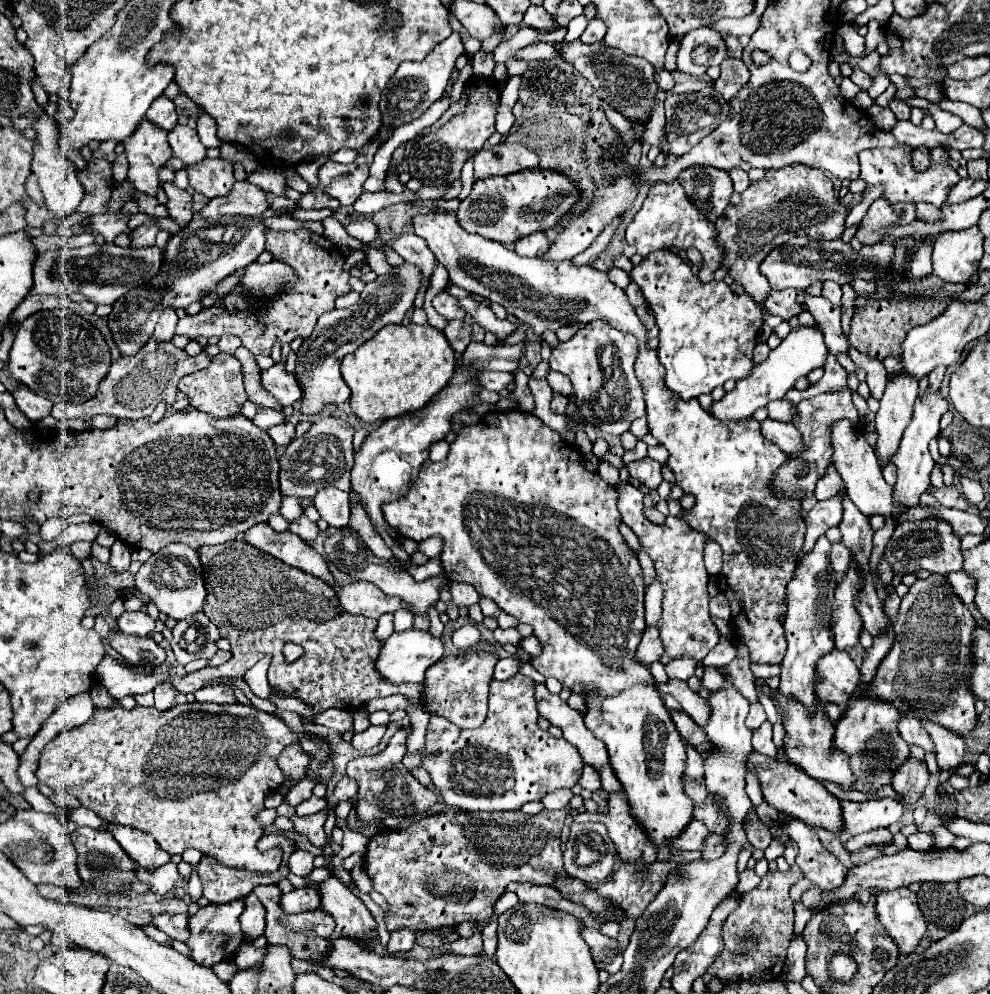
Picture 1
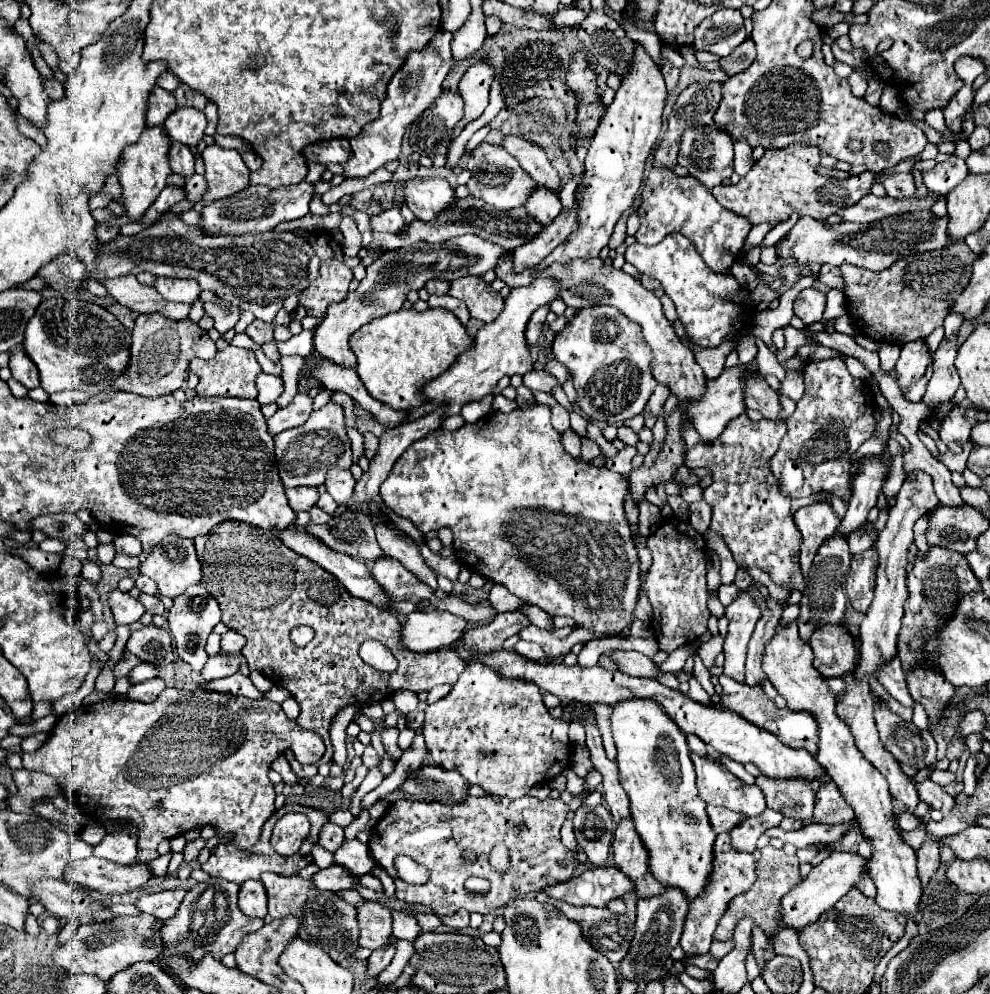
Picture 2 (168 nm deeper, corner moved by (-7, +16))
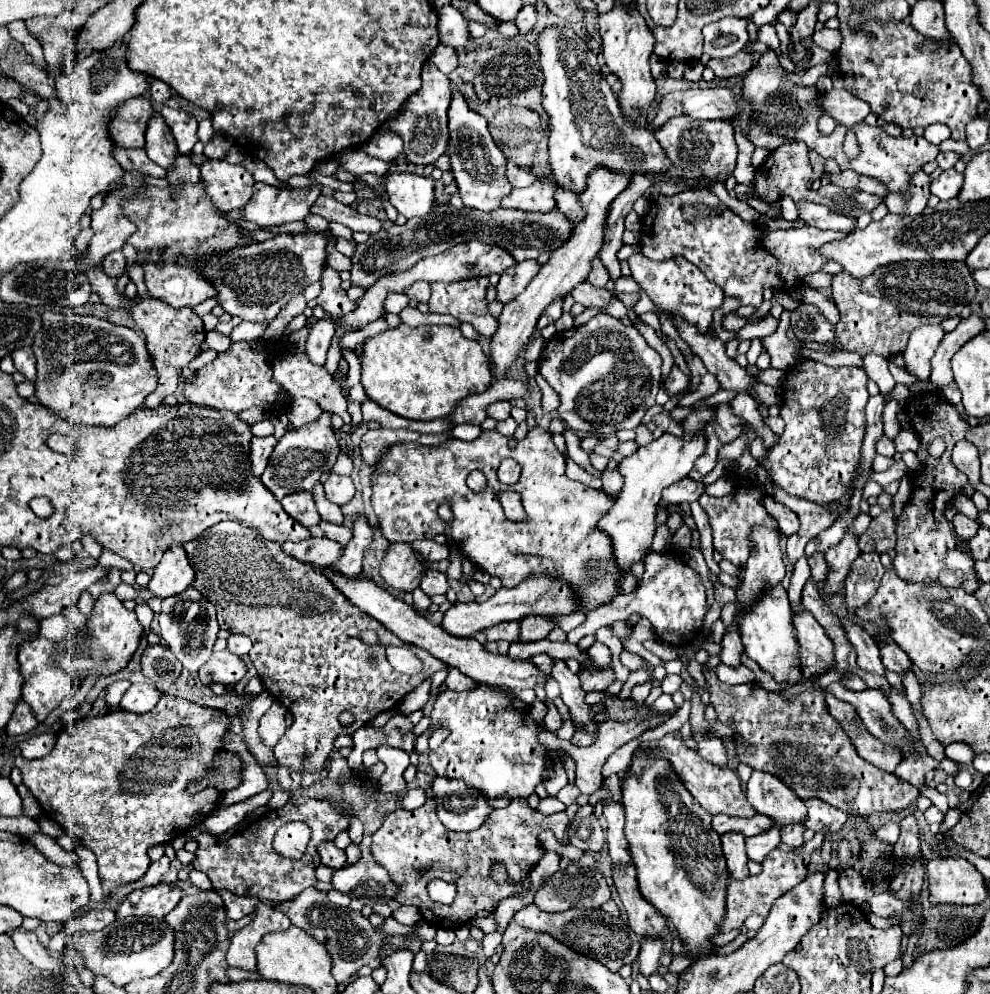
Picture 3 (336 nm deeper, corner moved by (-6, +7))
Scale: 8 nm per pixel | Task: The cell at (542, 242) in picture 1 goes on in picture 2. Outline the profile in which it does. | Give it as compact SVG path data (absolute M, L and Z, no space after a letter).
M538 188L538 190L530 196L530 200L528 200L528 204L526 204L526 210L528 210L528 214L530 214L534 220L540 220L540 224L548 226L548 224L552 224L552 220L560 214L562 204L560 204L558 196L552 194L552 190Z

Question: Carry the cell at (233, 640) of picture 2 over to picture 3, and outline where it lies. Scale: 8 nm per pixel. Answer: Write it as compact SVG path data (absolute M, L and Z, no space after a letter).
M231 635L227 641L229 641L227 649L231 649L231 653L235 653L239 657L247 655L251 649L251 639L247 635Z

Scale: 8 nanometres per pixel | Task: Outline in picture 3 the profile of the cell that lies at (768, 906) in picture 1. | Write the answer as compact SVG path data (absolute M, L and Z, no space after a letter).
M781 849L771 851L767 855L767 859L763 861L763 871L759 875L753 875L753 877L749 875L747 881L731 881L729 883L729 887L727 887L727 915L725 915L725 921L723 921L723 931L743 927L747 915L753 915L753 913L767 917L773 901L779 899L789 889L793 889L795 885L799 885L799 881L803 881L805 877L807 877L807 869L803 865L801 855L785 853Z

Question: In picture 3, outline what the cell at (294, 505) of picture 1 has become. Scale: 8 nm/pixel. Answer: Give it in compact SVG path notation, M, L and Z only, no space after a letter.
M309 491L291 493L291 495L287 495L287 497L281 499L281 505L283 505L283 509L295 521L299 521L305 527L319 525L319 521L321 521L321 515L319 515L319 511L315 507L315 501L313 501L313 495Z

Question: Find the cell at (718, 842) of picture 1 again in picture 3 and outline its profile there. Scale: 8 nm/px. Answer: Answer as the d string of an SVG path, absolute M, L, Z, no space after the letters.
M779 827L769 829L767 833L761 833L755 837L747 837L747 855L749 855L749 859L762 863L767 857L767 853L771 853L779 843L781 843Z

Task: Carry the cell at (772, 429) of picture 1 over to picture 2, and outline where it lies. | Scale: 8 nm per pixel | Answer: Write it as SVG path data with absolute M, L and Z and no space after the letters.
M752 374L748 376L746 380L746 408L752 408L752 410L758 410L766 420L772 420L772 422L780 422L784 420L780 414L782 414L782 404L778 400L778 394L766 384L764 378L760 378L758 374Z

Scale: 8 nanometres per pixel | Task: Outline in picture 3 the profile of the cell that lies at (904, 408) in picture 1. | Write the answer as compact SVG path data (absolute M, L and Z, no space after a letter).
M921 325L909 337L909 345L903 351L903 359L907 363L907 371L917 375L921 381L929 379L931 357L939 347L945 331L941 325Z

